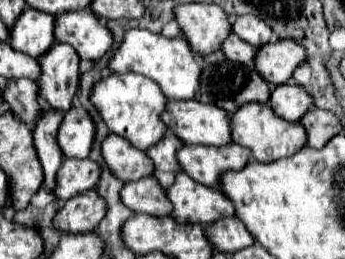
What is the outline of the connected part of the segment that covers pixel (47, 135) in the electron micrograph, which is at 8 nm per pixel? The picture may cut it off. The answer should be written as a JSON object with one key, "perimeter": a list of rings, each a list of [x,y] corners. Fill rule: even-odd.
{"perimeter":[[[49,108],[49,110],[45,110],[41,114],[41,118],[37,120],[37,128],[33,132],[35,148],[37,148],[37,154],[39,154],[43,172],[45,172],[43,188],[47,192],[55,190],[55,186],[57,186],[55,184],[55,174],[57,174],[59,166],[65,160],[65,156],[63,156],[63,152],[61,152],[61,148],[57,144],[57,130],[59,130],[61,118],[63,118],[63,112]]]}

